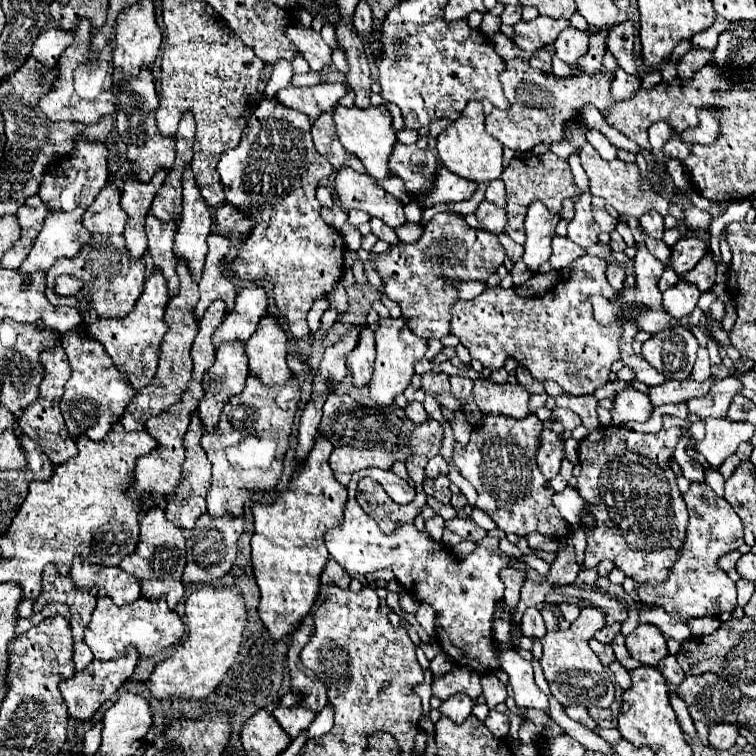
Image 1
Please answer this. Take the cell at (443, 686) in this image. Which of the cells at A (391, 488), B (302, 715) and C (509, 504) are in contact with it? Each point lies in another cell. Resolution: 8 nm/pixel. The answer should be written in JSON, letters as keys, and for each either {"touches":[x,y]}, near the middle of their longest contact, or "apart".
{"A":{"touches":[468,668]},"B":"apart","C":"apart"}

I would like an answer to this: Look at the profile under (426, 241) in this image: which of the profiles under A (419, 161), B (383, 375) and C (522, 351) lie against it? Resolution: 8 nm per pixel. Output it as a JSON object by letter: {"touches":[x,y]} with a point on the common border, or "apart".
{"A":"apart","B":{"touches":[412,330]},"C":{"touches":[450,314]}}

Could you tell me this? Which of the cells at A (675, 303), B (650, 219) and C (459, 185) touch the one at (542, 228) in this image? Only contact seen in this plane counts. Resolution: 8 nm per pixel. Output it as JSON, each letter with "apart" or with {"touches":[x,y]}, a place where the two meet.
{"A":"apart","B":"apart","C":"apart"}

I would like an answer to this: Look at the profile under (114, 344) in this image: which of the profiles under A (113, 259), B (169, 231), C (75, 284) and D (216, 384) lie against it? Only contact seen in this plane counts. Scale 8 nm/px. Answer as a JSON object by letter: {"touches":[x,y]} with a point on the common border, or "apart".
{"A":{"touches":[136,300]},"B":{"touches":[164,279]},"C":"apart","D":"apart"}

